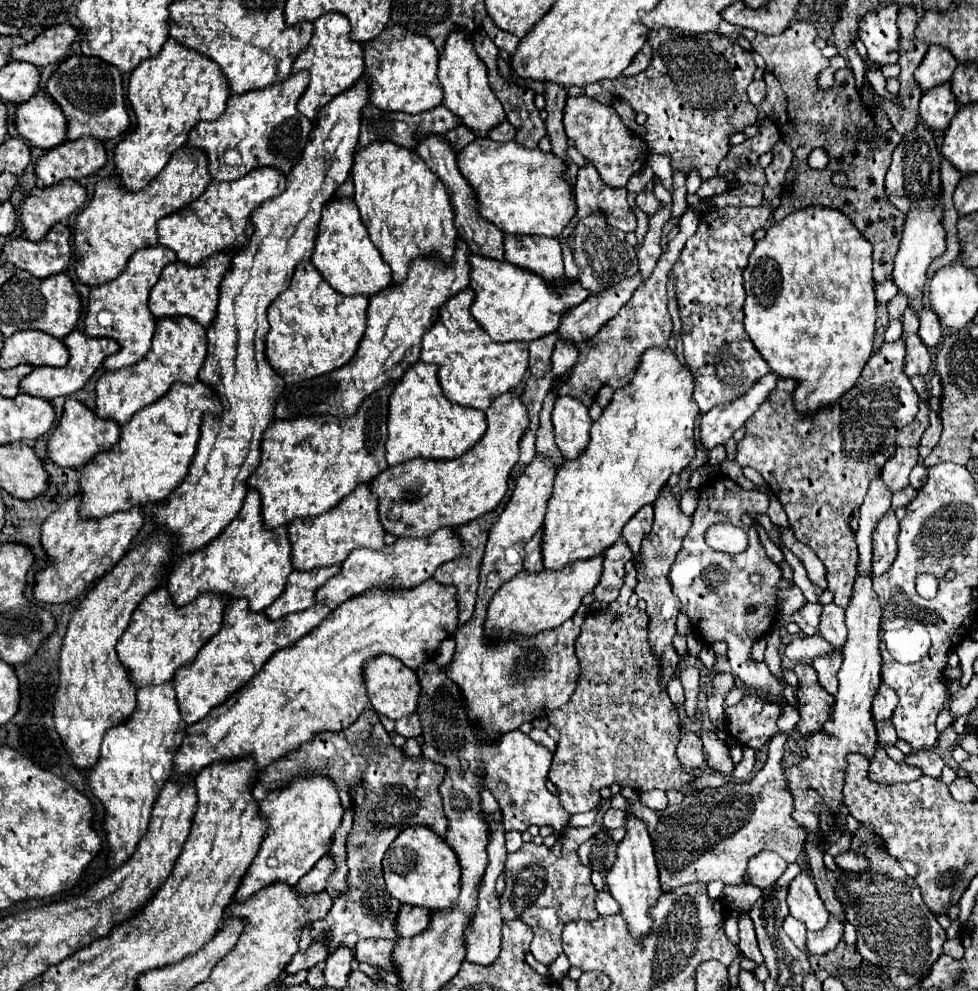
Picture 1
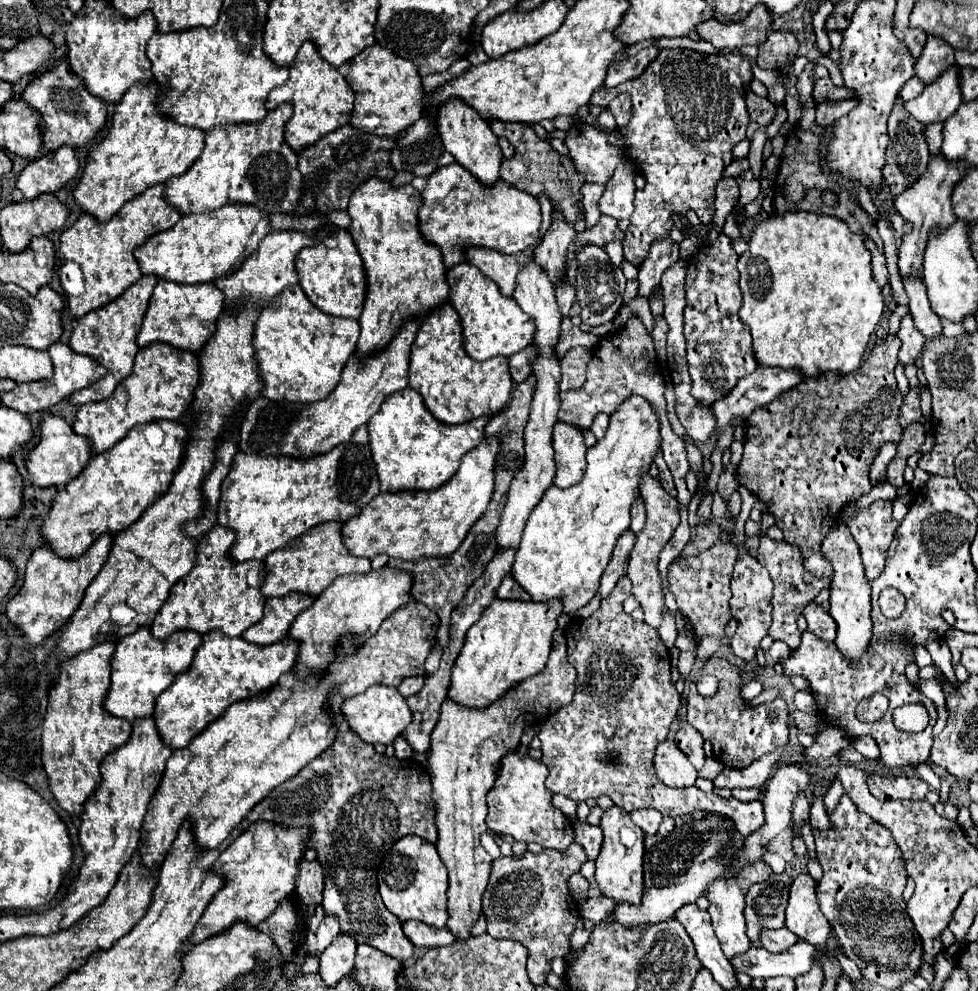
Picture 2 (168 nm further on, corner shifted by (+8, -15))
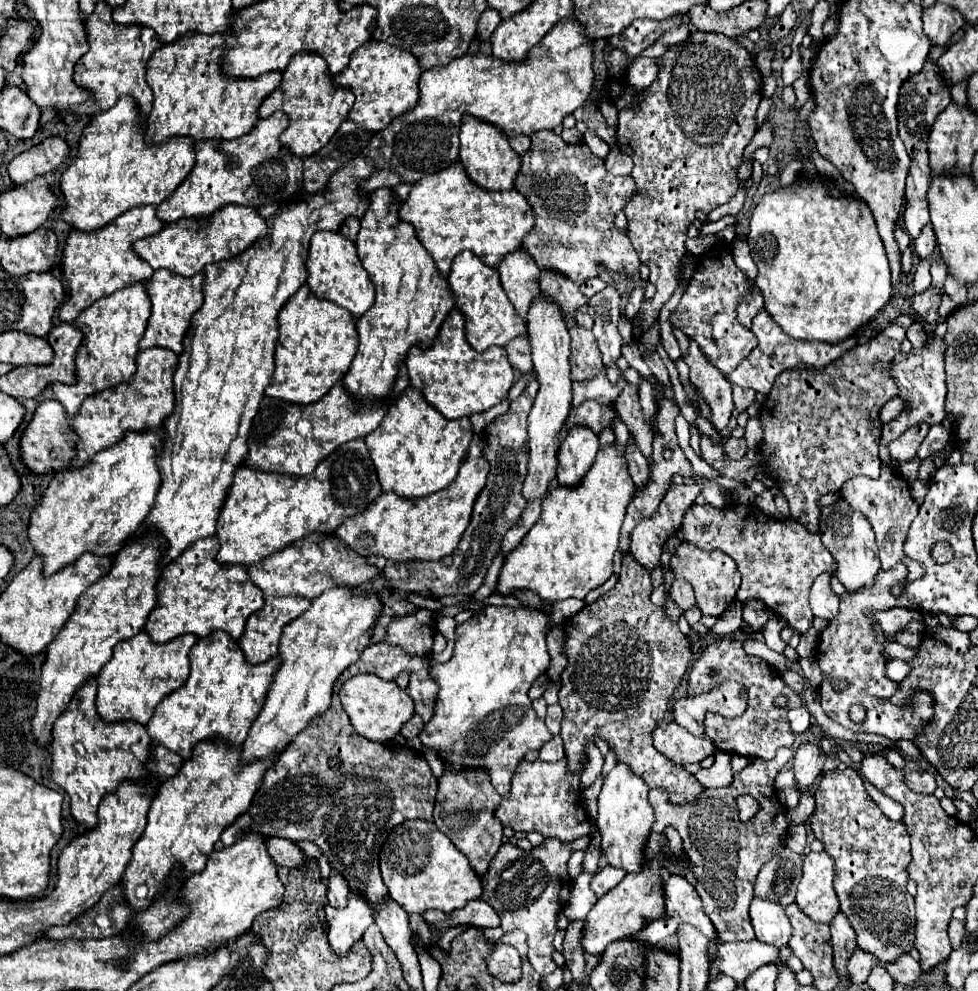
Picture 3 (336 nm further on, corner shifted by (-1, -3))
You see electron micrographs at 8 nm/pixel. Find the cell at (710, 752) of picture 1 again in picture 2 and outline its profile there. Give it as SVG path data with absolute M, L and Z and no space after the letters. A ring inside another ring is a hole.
M690 724L680 726L680 730L676 732L676 744L698 770L704 768L706 754L702 750L702 738L700 738L700 732L696 732L696 728L692 728Z

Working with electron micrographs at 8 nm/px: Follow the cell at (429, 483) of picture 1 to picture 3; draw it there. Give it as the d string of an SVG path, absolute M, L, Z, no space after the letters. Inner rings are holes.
M475 436L465 464L447 488L419 500L405 500L393 492L385 492L365 512L361 512L357 520L355 516L345 520L337 528L337 538L359 556L375 554L393 562L445 558L449 556L449 552L453 552L457 540L461 540L473 512L473 500L477 498L477 492L485 486L487 474L489 462L481 456L481 436Z

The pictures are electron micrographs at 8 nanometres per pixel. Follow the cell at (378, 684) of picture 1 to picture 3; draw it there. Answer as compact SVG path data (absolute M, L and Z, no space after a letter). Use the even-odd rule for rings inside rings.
M359 674L359 676L349 678L341 686L339 698L357 734L361 734L363 738L371 742L387 742L395 738L401 726L415 714L413 700L409 700L409 696L395 682L381 680L379 676L373 676L373 674Z

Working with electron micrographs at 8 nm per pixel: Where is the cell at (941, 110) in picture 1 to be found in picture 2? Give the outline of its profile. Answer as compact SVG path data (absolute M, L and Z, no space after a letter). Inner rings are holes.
M952 66L952 70L944 72L944 76L940 76L936 84L924 88L924 92L918 98L904 102L906 112L914 120L918 120L924 126L946 122L946 118L950 118L958 110L962 100L960 86L956 84L956 68L958 66Z

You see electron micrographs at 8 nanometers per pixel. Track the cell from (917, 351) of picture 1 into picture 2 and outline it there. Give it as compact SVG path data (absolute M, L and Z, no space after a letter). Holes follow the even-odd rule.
M906 314L906 316L902 318L898 336L900 336L900 340L902 340L902 348L900 348L900 352L898 352L898 362L900 362L902 366L914 364L916 358L922 354L922 344L926 342L926 338L916 330L910 314Z

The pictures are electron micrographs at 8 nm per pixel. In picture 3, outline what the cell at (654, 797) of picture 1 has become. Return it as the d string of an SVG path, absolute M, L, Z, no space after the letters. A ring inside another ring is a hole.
M781 748L773 760L753 760L741 772L733 774L733 782L725 788L705 788L689 804L669 802L663 788L649 790L649 804L655 814L653 832L663 834L667 826L675 828L683 838L683 848L697 878L695 890L703 902L703 910L715 926L717 944L753 940L753 926L749 924L749 900L753 898L753 884L761 864L779 854L787 840L787 808L777 800L775 776L793 758L791 748ZM749 794L759 802L759 812L749 822L739 820L737 796Z

